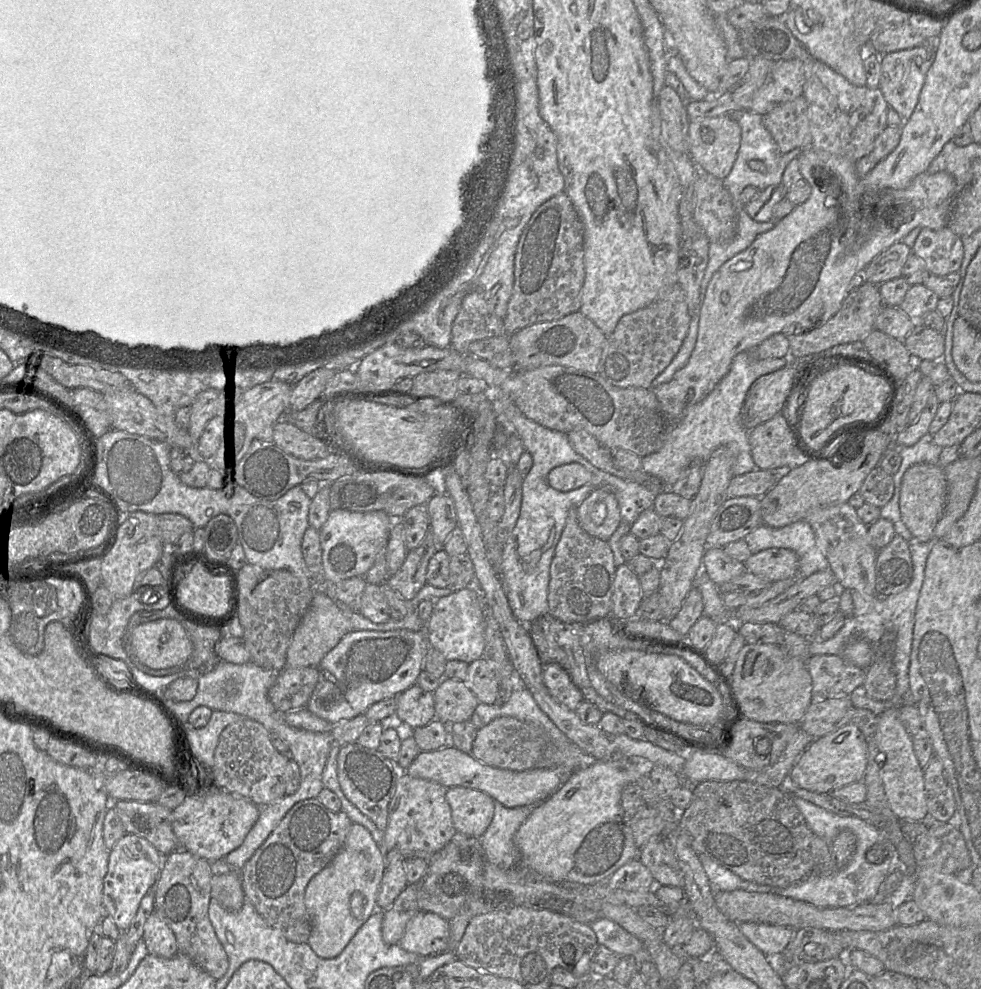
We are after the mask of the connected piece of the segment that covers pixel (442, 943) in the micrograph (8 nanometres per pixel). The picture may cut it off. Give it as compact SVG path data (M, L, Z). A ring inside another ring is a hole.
M418 911L406 924L398 944L408 952L425 957L446 952L449 939L449 921L435 913Z

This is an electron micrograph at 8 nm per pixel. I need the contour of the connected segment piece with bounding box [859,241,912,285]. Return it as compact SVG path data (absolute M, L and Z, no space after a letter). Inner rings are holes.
M902 241L893 244L865 267L859 280L880 285L889 280L902 277L903 266L911 253L912 248Z

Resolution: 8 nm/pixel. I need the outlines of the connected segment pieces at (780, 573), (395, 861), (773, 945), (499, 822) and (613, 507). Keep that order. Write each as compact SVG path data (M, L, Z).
M768 548L752 554L744 565L748 572L769 582L796 579L799 557L790 549Z
M397 850L386 851L386 867L377 895L377 905L389 909L407 886L405 857Z
M740 922L738 927L741 933L769 958L781 955L796 930L780 925L755 922Z
M494 800L494 815L486 831L479 837L486 859L502 869L521 863L514 835L536 805L508 808Z
M598 487L577 510L578 522L589 535L608 541L620 522L620 507L615 495L605 487Z

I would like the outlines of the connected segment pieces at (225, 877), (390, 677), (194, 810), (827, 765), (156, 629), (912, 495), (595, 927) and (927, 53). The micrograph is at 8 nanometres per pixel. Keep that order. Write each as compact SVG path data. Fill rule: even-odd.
M239 873L213 875L211 878L211 897L228 911L239 911L245 895Z
M351 631L318 664L319 679L306 708L332 724L364 714L374 703L396 697L416 684L428 649L425 631Z
M210 775L199 783L193 795L187 795L171 814L171 824L180 848L214 862L237 849L257 821L261 808L249 799L218 788Z
M848 723L836 731L815 739L799 756L792 767L788 780L799 788L830 793L848 784L863 780L867 767L867 744L861 730Z
M162 618L136 626L131 632L132 651L148 667L159 670L184 664L193 644L182 624Z
M917 463L909 467L901 482L900 516L914 539L934 542L934 530L943 515L947 501L947 480L943 468L938 465Z
M601 917L589 926L595 933L598 944L607 947L619 957L633 957L638 965L638 970L643 962L652 961L645 945L614 921Z
M926 38L923 45L912 49L881 55L881 77L879 89L888 105L906 121L912 115L924 85L926 74L935 60L939 42L937 38Z

